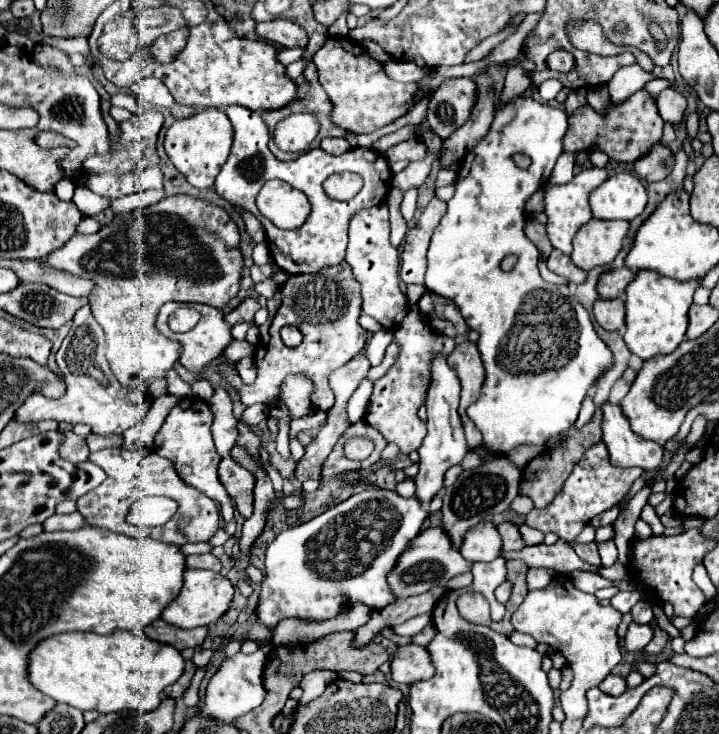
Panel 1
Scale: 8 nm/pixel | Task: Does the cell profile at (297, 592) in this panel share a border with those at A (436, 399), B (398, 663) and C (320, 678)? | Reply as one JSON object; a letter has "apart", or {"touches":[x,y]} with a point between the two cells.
{"A":{"touches":[420,502]},"B":"apart","C":"apart"}

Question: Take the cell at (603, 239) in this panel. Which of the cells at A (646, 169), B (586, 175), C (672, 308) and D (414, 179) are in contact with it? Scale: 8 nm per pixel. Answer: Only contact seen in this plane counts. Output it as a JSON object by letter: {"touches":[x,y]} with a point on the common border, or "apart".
{"A":"apart","B":{"touches":[576,233]},"C":"apart","D":"apart"}

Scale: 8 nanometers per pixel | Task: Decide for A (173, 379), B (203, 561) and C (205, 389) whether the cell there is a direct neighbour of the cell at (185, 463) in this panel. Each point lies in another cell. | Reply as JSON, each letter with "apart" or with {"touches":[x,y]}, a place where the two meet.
{"A":{"touches":[184,398]},"B":"apart","C":{"touches":[199,398]}}

